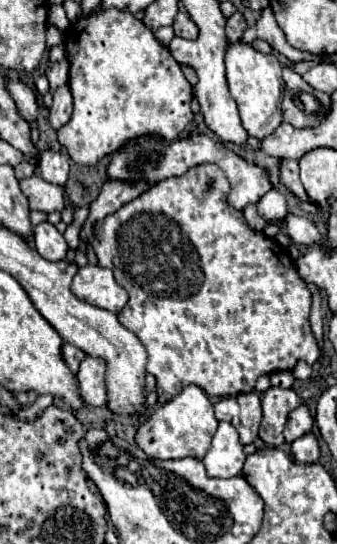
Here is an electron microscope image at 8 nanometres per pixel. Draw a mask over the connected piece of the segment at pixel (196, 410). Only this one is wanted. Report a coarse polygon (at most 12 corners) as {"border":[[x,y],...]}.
{"border":[[198,385],[138,425],[152,459],[202,459],[218,429]]}

